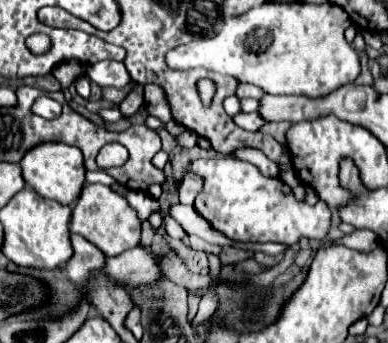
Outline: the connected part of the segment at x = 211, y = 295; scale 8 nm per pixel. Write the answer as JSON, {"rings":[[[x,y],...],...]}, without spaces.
{"rings":[[[213,287],[209,288],[208,291],[201,299],[197,314],[193,318],[193,324],[199,325],[206,321],[216,310],[219,302],[218,295],[211,291]]]}

